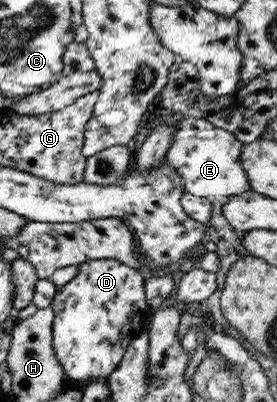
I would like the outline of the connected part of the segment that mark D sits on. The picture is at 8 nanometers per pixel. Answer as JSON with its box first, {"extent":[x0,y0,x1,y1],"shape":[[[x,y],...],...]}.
{"extent":[51,259,153,381],"shape":[[[96,259],[78,265],[78,275],[66,285],[58,286],[51,307],[55,310],[54,341],[56,356],[70,381],[108,377],[124,357],[126,347],[134,337],[149,329],[153,311],[146,305],[144,279],[138,269],[122,265],[116,259]]]}

